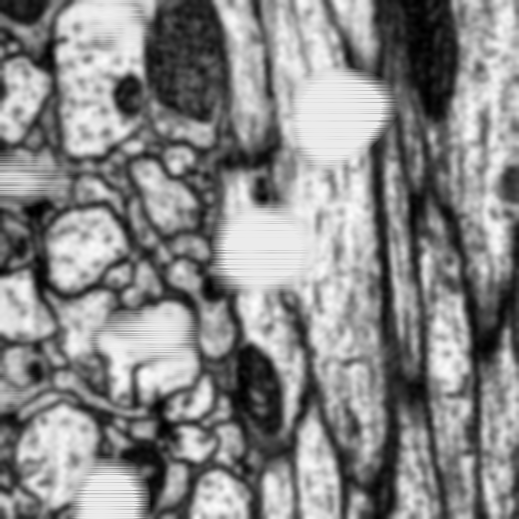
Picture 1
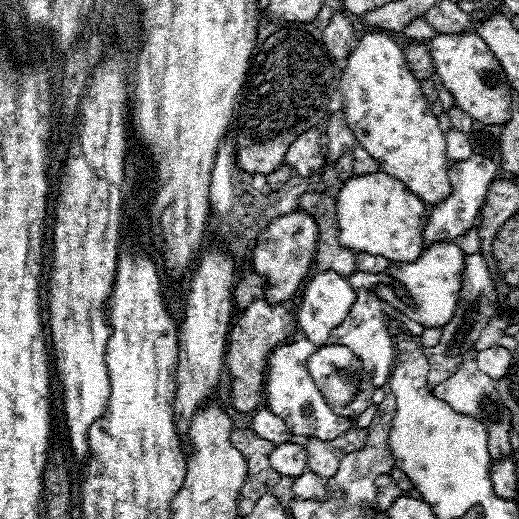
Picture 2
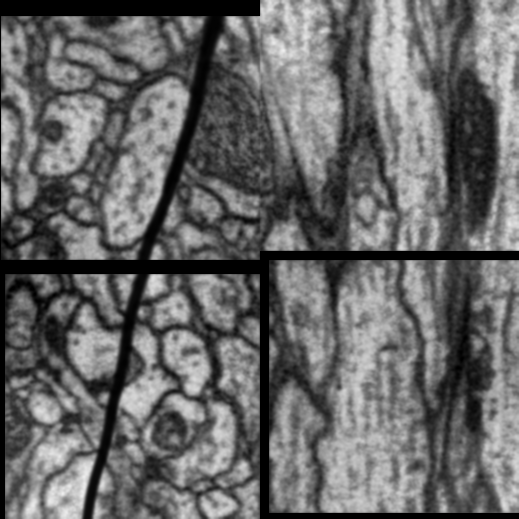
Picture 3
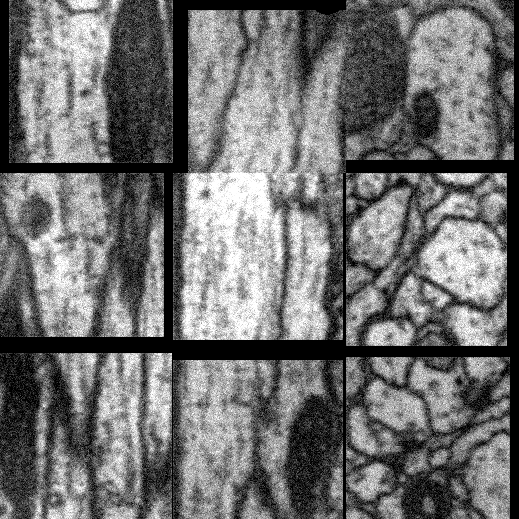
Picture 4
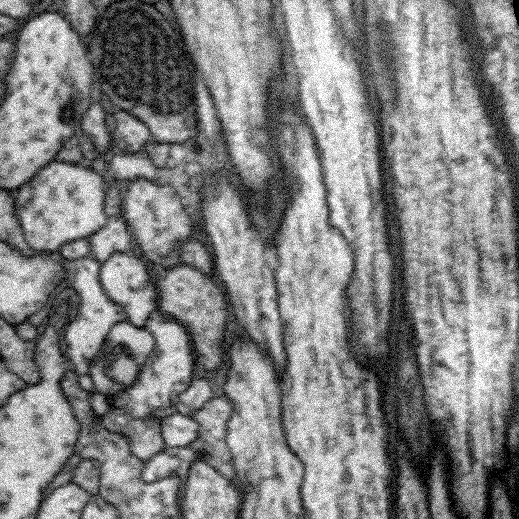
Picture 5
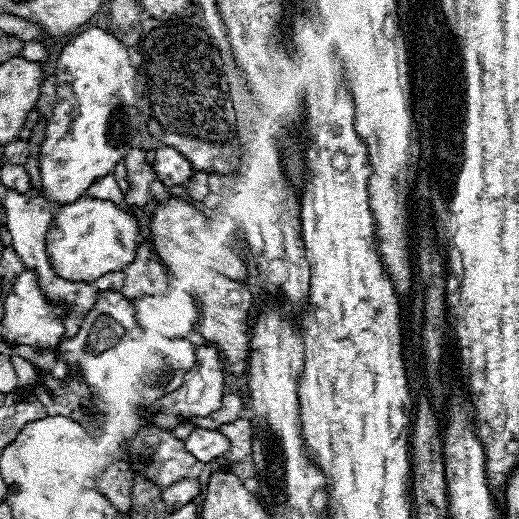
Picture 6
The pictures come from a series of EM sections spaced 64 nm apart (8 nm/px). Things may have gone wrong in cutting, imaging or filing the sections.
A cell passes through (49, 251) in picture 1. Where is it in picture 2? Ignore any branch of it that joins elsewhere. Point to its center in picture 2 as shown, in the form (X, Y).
(376, 213)

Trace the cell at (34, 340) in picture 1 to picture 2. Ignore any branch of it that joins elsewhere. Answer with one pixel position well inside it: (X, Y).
(434, 282)

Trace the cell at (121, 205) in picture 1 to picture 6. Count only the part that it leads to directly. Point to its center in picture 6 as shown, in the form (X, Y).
(105, 188)

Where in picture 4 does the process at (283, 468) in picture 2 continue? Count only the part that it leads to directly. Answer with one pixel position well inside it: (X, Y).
(368, 482)

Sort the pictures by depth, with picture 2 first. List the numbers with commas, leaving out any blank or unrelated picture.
2, 5, 3, 6, 4, 1

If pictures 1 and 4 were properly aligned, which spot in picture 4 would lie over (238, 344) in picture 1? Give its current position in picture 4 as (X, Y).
(328, 385)

